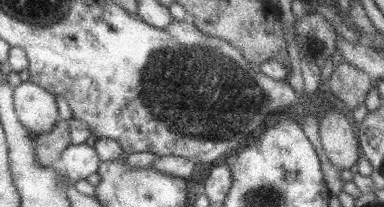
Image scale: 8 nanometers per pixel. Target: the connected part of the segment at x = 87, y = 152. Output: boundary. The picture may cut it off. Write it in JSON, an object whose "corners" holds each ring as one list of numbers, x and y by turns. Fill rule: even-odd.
{"corners":[[69,143,61,151,58,166,64,176,75,183,96,172,99,161,93,147]]}

